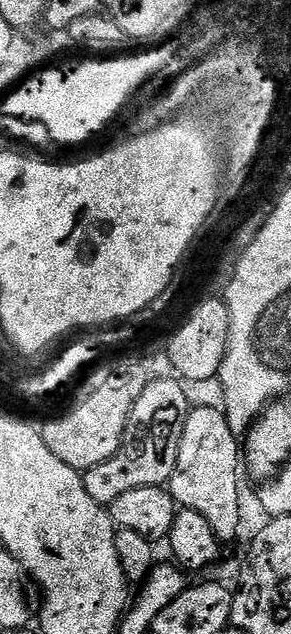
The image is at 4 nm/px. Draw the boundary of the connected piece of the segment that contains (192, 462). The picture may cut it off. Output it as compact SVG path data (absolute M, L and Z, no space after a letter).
M209 405L190 408L183 427L183 439L179 443L177 470L171 475L167 488L180 508L199 511L199 515L211 523L211 531L215 531L217 540L222 543L238 540L238 470L239 439L231 431L224 412Z

